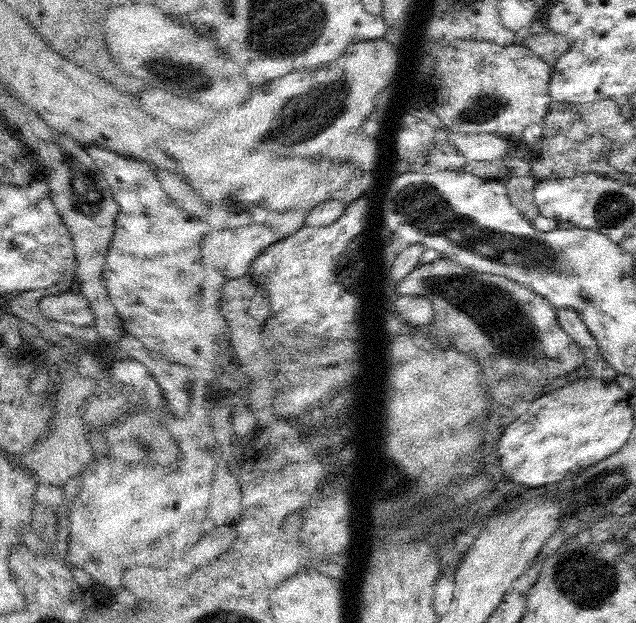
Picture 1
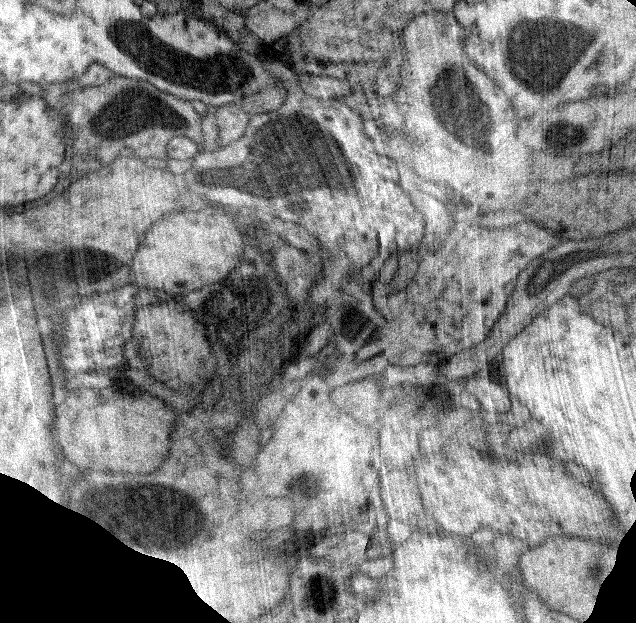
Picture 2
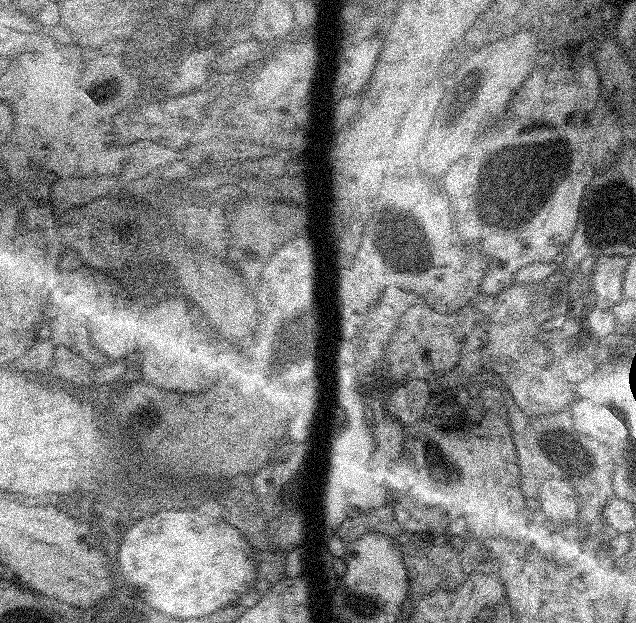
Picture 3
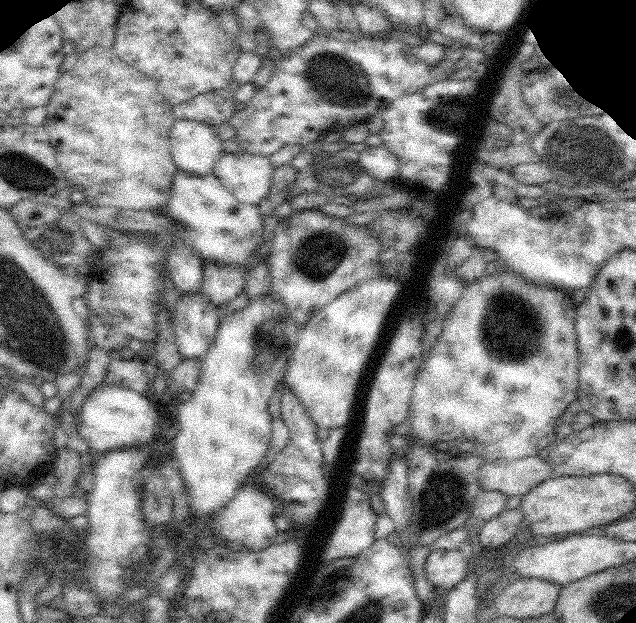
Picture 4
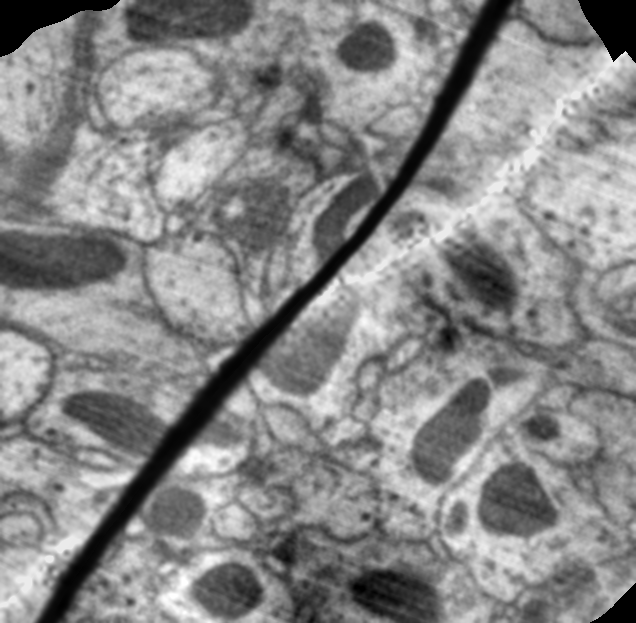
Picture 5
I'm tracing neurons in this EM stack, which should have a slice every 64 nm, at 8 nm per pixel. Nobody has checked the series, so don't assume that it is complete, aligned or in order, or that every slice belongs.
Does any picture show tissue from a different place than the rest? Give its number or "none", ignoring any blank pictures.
4

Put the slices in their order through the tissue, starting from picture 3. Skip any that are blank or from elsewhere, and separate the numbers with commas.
3, 1, 2, 5

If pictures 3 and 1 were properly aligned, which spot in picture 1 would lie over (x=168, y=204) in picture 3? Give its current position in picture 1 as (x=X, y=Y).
(x=263, y=418)

